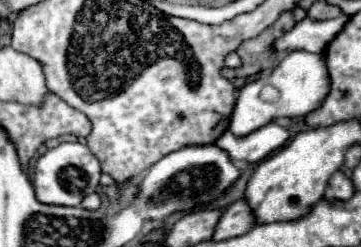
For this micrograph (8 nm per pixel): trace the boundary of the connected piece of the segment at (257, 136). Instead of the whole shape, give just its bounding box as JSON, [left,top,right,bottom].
[215,126,289,162]

